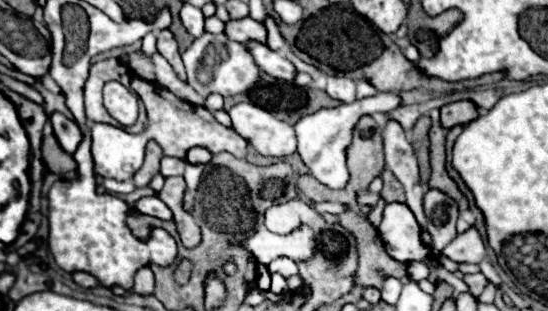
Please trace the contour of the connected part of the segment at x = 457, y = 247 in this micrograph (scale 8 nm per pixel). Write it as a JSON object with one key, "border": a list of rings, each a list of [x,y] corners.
{"border":[[[471,227],[465,233],[457,235],[455,241],[443,249],[443,255],[455,263],[481,263],[485,257],[485,243],[479,237],[477,229]]]}

